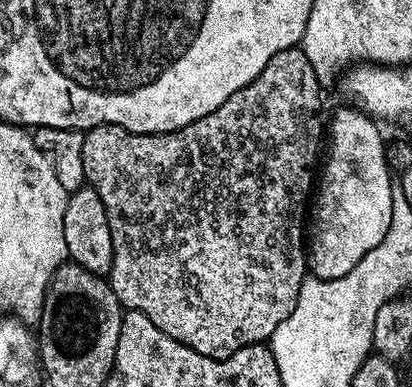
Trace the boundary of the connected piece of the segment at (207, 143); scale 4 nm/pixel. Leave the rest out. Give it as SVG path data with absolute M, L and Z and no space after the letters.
M296 47L285 51L277 51L277 55L273 55L273 59L269 59L269 63L265 63L265 71L261 71L261 75L257 75L257 79L253 79L253 83L241 87L241 91L229 95L229 99L225 99L225 103L221 103L221 107L217 107L217 111L209 111L209 115L205 115L185 127L174 129L172 133L134 133L120 125L94 125L92 129L83 133L83 162L85 163L85 175L87 176L86 184L93 186L97 191L97 195L101 195L101 203L105 203L105 215L109 215L109 231L113 231L113 263L109 274L109 284L124 310L145 315L145 319L149 319L149 323L156 325L165 335L177 339L182 345L189 347L195 353L211 357L215 361L223 361L226 357L231 357L237 351L241 351L241 347L266 342L273 335L273 331L277 331L277 327L281 327L281 323L285 323L285 319L289 319L289 315L297 303L297 295L301 291L303 278L308 276L309 273L305 226L309 221L309 202L312 200L313 186L317 181L317 166L320 164L321 150L325 145L325 113L323 117L322 92L324 93L324 90L321 88L317 75L313 71L313 63L309 63L309 59L303 54L302 48Z

